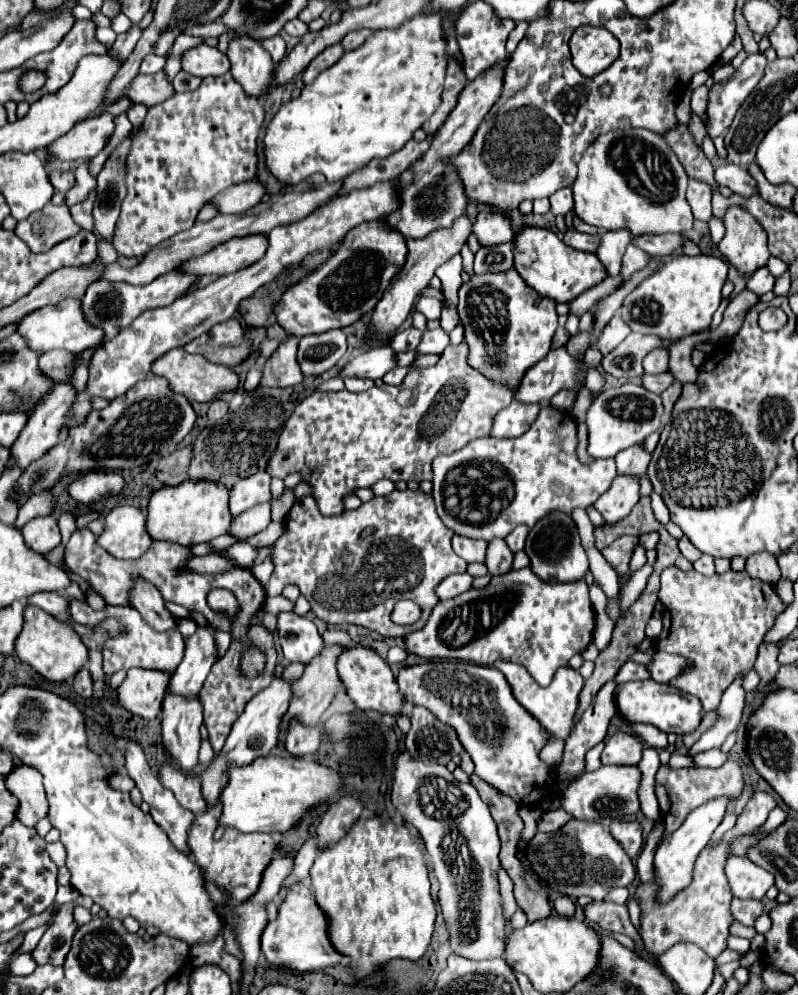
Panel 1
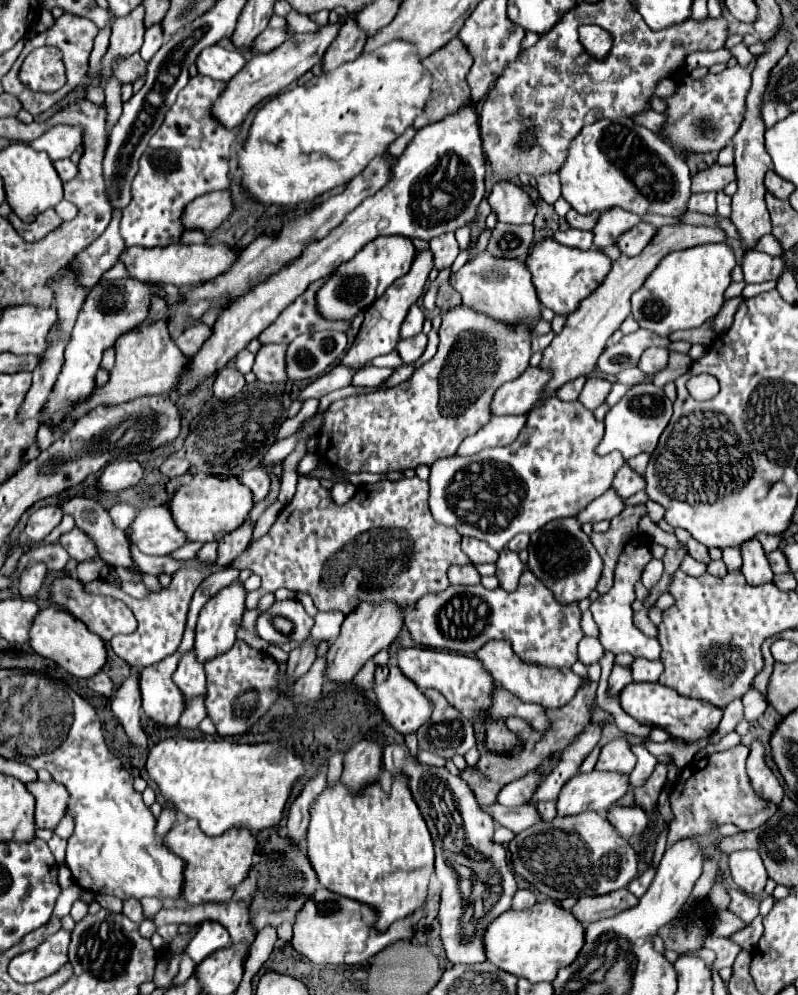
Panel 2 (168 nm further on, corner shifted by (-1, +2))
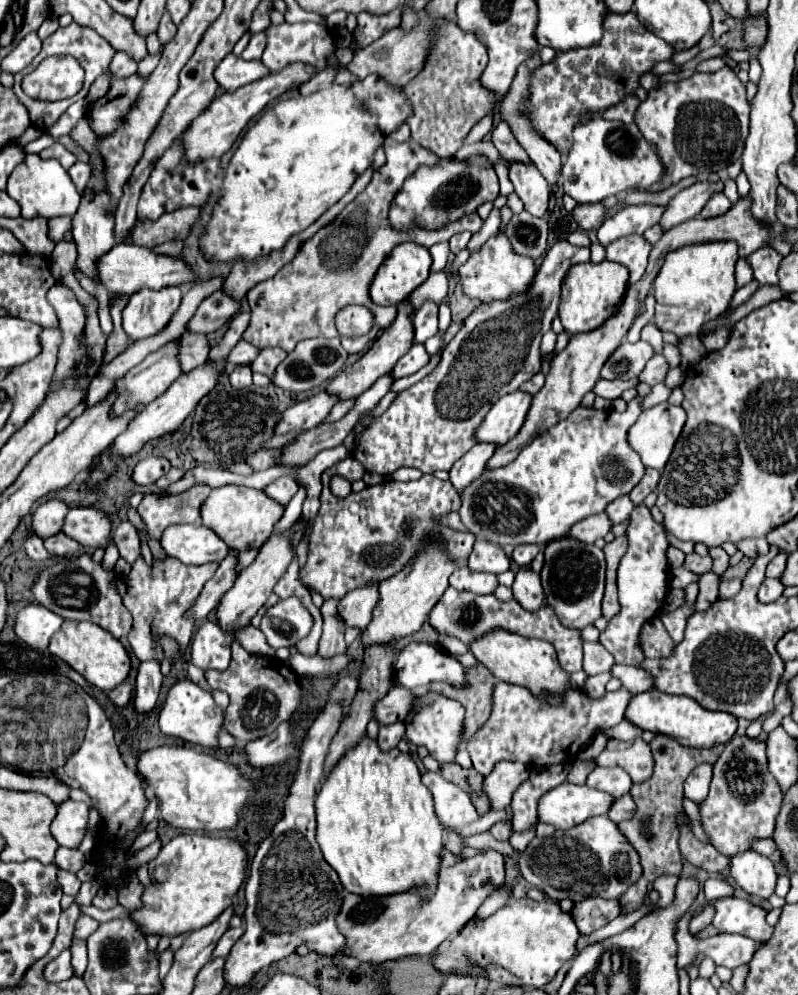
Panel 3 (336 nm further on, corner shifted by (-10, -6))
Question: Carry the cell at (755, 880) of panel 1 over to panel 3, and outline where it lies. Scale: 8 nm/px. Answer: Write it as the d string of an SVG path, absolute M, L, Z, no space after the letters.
M754 850L730 858L730 876L742 890L758 898L768 898L774 892L778 878L774 864Z

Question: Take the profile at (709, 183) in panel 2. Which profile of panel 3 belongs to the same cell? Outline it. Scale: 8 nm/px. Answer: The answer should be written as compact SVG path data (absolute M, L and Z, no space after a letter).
M708 180L706 182L696 182L690 188L684 188L682 192L678 192L670 200L670 204L668 204L668 208L666 208L666 212L664 212L662 220L660 220L662 230L666 232L676 224L682 224L682 222L686 222L690 218L696 218L698 212L708 202L708 198L714 192L722 192L722 190L724 190L722 182L708 182Z

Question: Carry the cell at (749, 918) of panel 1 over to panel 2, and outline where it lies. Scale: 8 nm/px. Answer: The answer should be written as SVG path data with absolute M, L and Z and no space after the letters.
M731 888L729 892L731 896L731 904L729 904L729 910L733 914L737 914L743 922L751 922L757 914L759 914L759 900L755 900L753 896L737 890L737 888Z

